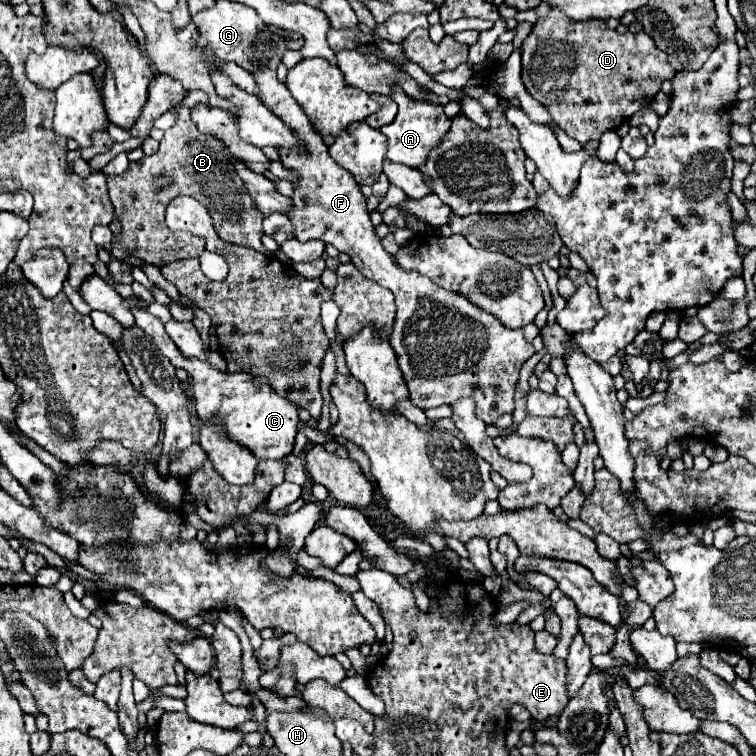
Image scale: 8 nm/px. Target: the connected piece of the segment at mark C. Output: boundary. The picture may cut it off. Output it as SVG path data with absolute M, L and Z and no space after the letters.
M132 297L132 299L126 299L126 303L130 305L130 311L132 311L134 319L136 319L136 325L138 325L148 337L154 339L154 343L156 343L156 347L162 351L162 355L168 357L168 359L174 363L174 367L182 367L182 369L186 369L186 371L190 373L190 377L192 377L192 393L194 393L194 399L196 399L196 413L198 413L198 417L200 417L202 421L206 421L206 419L218 415L218 417L224 421L224 425L226 425L228 437L230 437L232 441L238 441L240 445L248 447L248 449L254 453L254 457L258 457L258 459L284 459L286 455L292 453L292 449L294 449L294 437L296 437L298 423L300 423L300 417L298 417L298 409L300 409L300 407L298 407L296 403L284 399L284 397L278 395L270 385L260 383L258 377L254 377L254 375L250 375L250 373L222 373L222 371L214 369L210 363L200 363L198 359L184 359L184 357L180 355L178 347L172 343L172 339L170 339L168 333L164 331L164 323L162 323L158 317L154 317L146 307L138 305L138 303L142 303L142 301L138 301L136 297Z

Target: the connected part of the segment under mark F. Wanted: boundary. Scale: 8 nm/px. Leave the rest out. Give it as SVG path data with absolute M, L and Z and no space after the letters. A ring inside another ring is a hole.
M264 69L254 71L252 75L256 79L256 91L262 95L262 103L294 131L306 149L304 153L280 151L284 167L292 167L300 175L292 195L294 211L290 213L294 237L300 241L322 239L324 243L332 243L354 261L364 277L394 293L398 313L390 345L398 355L400 371L410 389L410 401L420 409L428 409L452 403L458 397L472 397L480 419L488 425L502 413L512 413L518 373L534 353L534 347L524 339L524 331L504 327L492 313L482 311L464 299L464 295L436 287L436 283L418 271L404 271L394 255L382 247L368 211L364 209L366 199L360 193L360 185L330 157L328 147L312 129L300 105L276 79L276 71ZM492 387L500 387L500 391L496 393Z

